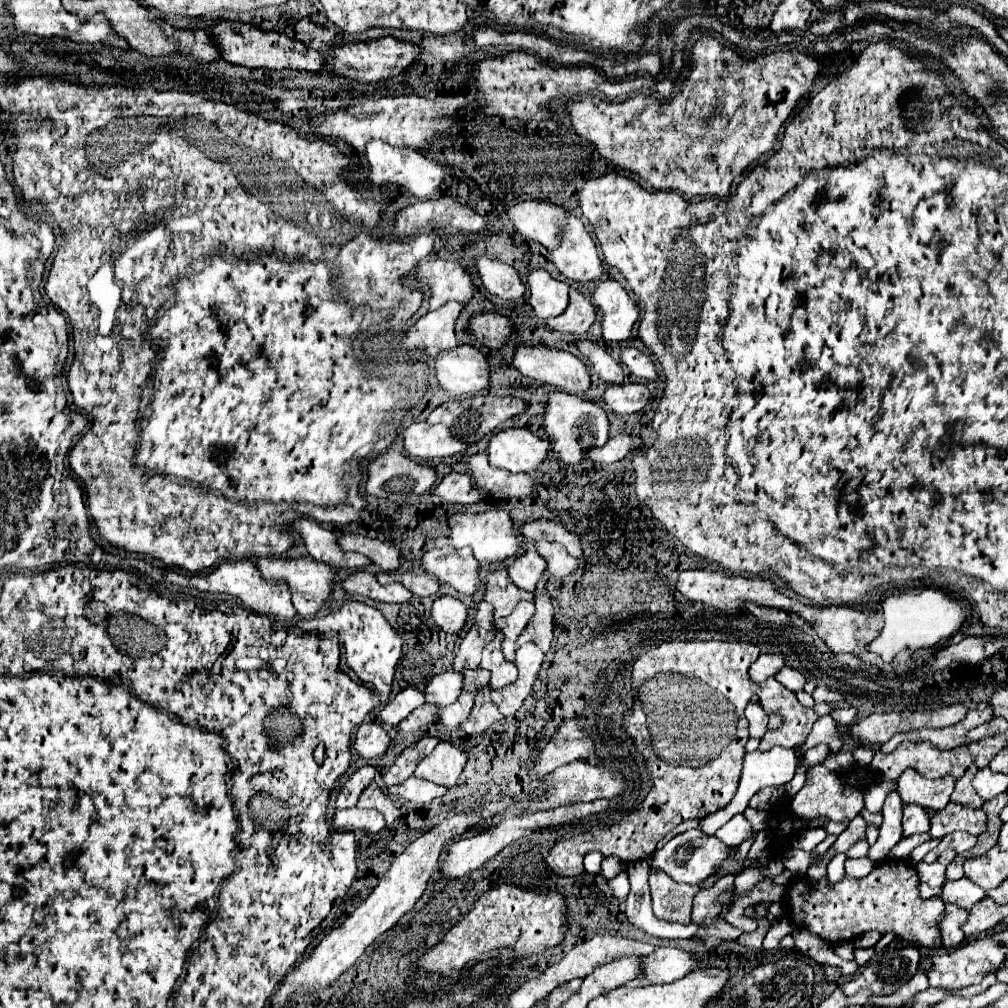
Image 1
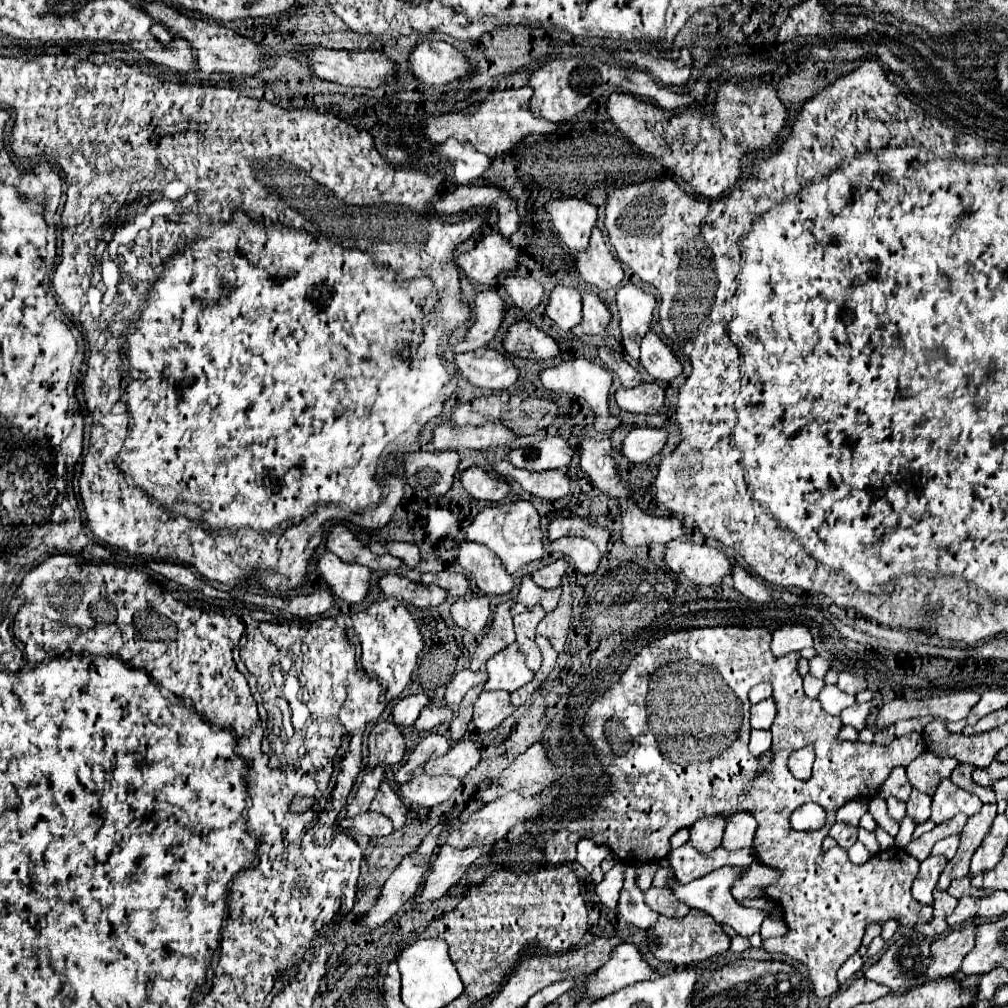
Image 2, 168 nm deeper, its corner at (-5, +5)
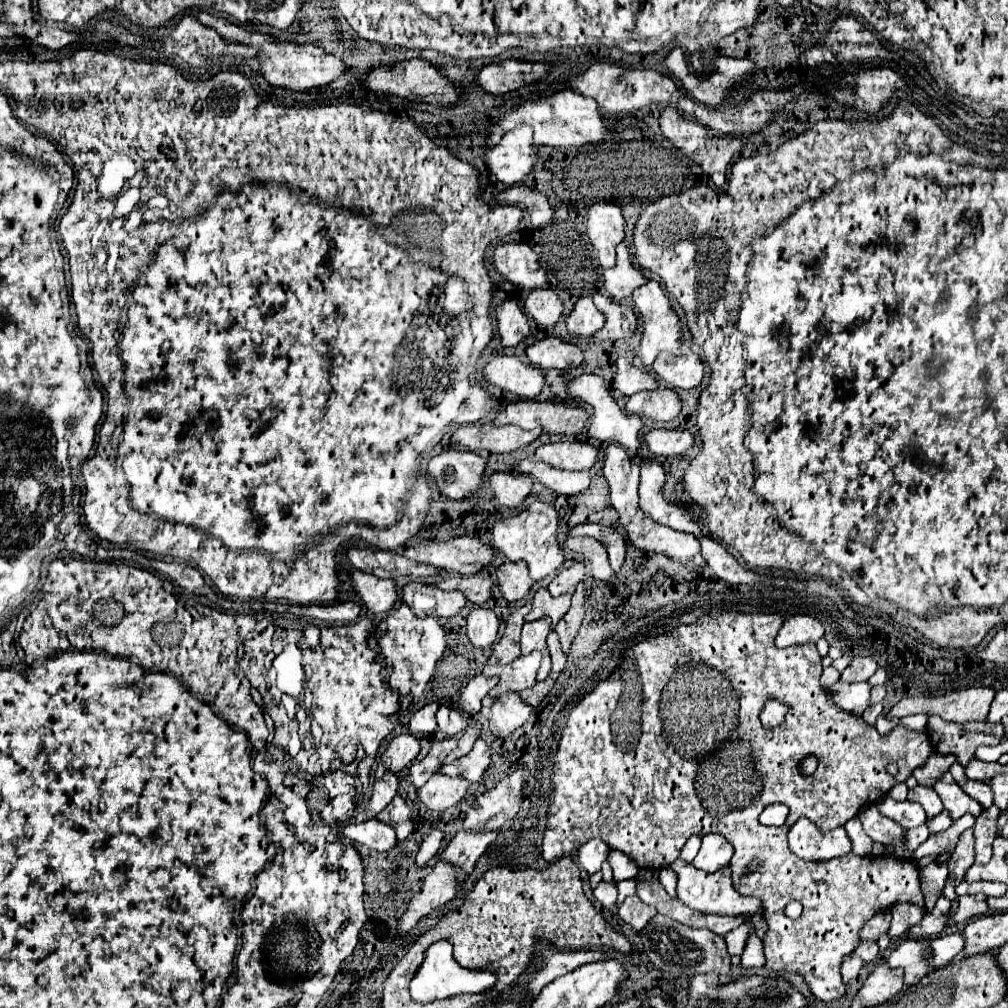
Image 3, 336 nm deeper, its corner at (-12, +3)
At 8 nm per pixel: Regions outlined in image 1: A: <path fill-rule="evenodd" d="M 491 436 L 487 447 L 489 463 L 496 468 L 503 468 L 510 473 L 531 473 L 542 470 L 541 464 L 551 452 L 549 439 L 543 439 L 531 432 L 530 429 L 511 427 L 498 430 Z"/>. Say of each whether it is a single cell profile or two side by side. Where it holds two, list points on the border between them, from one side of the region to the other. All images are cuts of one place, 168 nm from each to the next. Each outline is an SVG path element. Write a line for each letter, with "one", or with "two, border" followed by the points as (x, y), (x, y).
A: one

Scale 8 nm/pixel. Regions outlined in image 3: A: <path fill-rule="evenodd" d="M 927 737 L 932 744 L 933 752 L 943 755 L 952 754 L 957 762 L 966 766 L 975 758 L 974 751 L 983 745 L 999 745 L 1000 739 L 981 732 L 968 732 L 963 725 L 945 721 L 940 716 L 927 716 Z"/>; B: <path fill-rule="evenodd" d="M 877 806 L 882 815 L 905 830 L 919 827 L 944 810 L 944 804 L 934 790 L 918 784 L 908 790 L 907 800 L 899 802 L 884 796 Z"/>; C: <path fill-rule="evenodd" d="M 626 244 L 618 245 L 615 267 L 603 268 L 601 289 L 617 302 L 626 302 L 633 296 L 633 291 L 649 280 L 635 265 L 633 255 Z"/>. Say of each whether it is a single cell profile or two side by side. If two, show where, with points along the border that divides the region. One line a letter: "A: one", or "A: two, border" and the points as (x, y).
A: one
B: two, border (907, 800), (916, 802), (929, 818)
C: one

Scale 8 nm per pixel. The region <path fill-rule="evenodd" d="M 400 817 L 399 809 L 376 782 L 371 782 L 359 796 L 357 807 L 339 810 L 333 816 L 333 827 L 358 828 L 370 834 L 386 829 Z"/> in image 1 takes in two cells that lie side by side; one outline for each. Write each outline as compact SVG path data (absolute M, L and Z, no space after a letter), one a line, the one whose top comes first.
M371 782L359 796L357 807L360 809L376 809L383 814L387 825L391 825L400 817L399 809L376 782Z
M358 807L337 809L333 818L333 827L336 830L342 830L342 828L350 826L350 828L358 828L358 830L376 834L376 832L380 832L387 827L383 814L376 809L360 809Z

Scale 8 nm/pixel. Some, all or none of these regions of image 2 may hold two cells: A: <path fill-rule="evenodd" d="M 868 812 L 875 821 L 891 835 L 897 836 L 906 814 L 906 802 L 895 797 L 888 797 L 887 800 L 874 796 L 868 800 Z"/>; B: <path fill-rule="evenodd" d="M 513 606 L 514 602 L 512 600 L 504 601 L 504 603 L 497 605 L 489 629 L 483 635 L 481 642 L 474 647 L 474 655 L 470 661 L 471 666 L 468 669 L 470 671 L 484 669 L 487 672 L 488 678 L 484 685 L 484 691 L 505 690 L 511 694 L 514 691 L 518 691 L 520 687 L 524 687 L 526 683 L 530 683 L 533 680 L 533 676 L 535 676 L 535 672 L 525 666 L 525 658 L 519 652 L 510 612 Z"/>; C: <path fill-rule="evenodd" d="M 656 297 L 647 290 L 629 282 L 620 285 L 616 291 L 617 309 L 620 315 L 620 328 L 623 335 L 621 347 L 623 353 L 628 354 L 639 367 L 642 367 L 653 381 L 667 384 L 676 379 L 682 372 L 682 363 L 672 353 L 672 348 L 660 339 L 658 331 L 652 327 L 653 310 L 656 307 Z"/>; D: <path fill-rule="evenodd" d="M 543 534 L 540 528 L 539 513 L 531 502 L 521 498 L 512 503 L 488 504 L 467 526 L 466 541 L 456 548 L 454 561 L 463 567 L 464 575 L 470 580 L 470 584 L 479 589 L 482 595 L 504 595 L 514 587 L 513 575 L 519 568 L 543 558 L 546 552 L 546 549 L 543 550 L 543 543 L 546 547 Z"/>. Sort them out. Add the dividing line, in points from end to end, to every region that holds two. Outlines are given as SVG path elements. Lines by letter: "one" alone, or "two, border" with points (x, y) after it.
A: two, border (886, 800), (887, 814), (898, 824)
B: two, border (515, 642), (511, 642), (495, 652), (483, 664), (483, 668)
C: two, border (652, 328), (640, 340), (638, 363)
D: two, border (466, 540), (480, 542), (485, 545), (500, 564), (509, 573), (513, 574)

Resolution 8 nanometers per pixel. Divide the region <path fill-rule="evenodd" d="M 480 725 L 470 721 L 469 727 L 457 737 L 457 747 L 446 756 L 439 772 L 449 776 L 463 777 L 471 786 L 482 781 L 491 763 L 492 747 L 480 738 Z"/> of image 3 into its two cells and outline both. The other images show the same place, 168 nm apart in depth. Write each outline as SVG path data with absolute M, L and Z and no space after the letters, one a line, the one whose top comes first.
M470 721L469 727L465 729L465 732L462 732L461 736L457 737L457 747L446 756L445 764L450 764L470 752L474 746L474 742L480 738L480 730L478 723Z
M478 738L470 752L450 764L442 764L439 772L463 777L471 786L476 786L482 781L481 778L490 765L491 758L492 747L488 746L484 739Z

